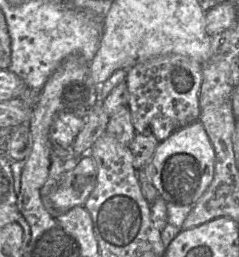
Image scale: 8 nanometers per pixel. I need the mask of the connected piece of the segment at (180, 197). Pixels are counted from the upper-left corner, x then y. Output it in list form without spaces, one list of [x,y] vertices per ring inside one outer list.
[[[194,121],[160,141],[145,171],[166,203],[193,206],[213,180],[215,151],[203,124]]]

